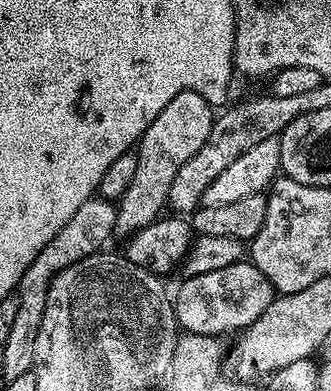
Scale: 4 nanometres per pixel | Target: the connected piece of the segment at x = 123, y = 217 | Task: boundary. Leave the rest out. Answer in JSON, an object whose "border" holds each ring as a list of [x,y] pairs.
{"border":[[[186,91],[177,93],[161,113],[157,113],[157,121],[149,125],[149,129],[137,144],[137,170],[129,189],[117,201],[115,208],[115,235],[130,237],[137,229],[149,225],[160,218],[168,206],[169,185],[173,185],[173,177],[177,177],[181,165],[197,153],[209,141],[209,129],[213,129],[216,112],[211,103],[201,93]]]}

